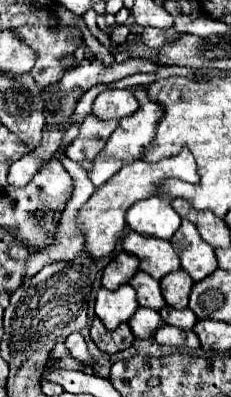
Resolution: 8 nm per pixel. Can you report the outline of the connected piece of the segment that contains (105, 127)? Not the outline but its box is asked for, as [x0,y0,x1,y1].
[67,115,119,171]

